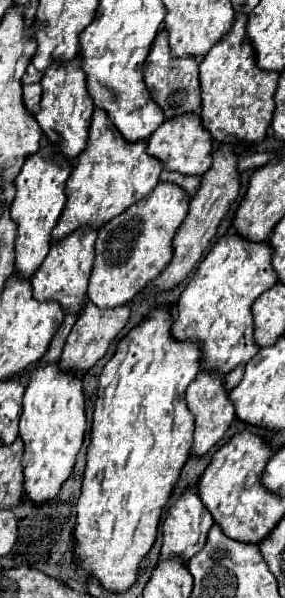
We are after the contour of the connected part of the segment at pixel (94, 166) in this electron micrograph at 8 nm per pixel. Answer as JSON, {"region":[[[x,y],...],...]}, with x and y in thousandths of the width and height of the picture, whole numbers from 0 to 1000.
{"region":[[[330,181],[309,241],[274,258],[274,274],[260,274],[260,288],[232,304],[239,334],[204,375],[182,385],[182,405],[239,395],[295,375],[351,381],[540,318],[568,288],[568,274],[512,254],[512,244],[512,234],[449,237],[386,204],[379,191],[358,181]]]}

